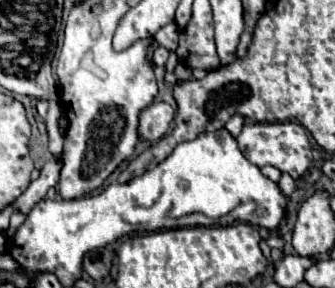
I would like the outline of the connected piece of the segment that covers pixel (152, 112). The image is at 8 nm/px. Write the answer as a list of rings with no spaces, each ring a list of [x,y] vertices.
[[[152,103],[140,113],[140,125],[138,135],[142,141],[160,141],[166,131],[170,129],[170,123],[174,119],[174,109],[168,103]]]

